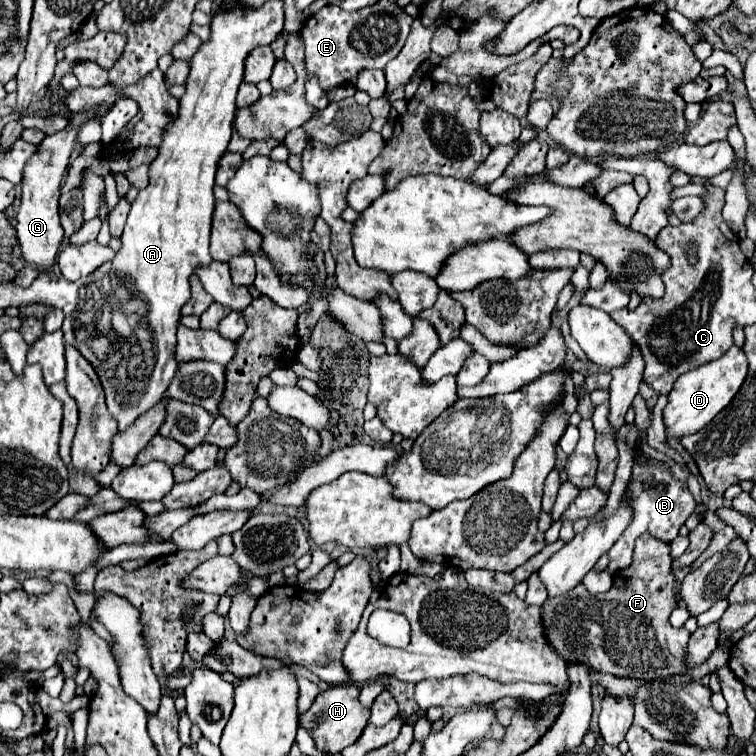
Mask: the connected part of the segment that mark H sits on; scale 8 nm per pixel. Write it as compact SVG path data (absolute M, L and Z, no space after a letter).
M353 684L333 686L329 690L323 690L313 700L309 712L303 712L299 716L299 724L305 726L305 730L311 734L319 752L323 752L323 754L341 752L345 746L353 744L359 738L359 734L363 732L363 728L367 726L369 710L361 708L359 700L357 700L357 694L359 694L359 688L355 688Z

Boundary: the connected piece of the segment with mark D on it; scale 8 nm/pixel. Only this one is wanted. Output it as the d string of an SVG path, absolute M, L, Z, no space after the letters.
M735 344L721 358L717 358L709 364L703 364L701 368L695 368L693 372L681 374L669 394L669 402L667 402L665 410L663 410L667 436L681 438L681 436L687 436L687 434L693 434L693 432L705 428L705 424L709 424L733 400L733 396L741 388L745 376L747 376L747 356L745 356L743 348L739 348Z

